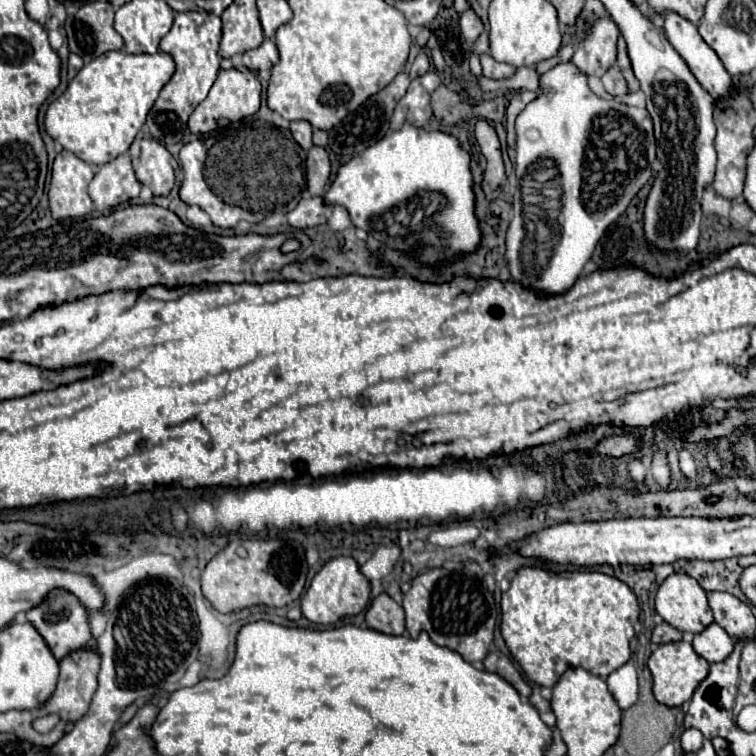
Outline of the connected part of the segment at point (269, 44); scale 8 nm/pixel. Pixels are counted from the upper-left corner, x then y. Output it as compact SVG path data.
M265 39L259 47L243 53L243 63L251 71L261 71L261 69L271 69L279 61L279 51L273 41Z

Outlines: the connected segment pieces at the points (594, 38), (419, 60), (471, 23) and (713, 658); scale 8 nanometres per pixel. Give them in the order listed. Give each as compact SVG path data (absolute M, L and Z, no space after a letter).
M609 15L599 17L579 43L571 63L575 63L589 79L601 79L601 75L615 63L617 37L619 29L615 21Z
M421 51L421 53L415 57L415 61L413 61L411 69L409 69L409 77L419 77L419 75L425 75L425 73L429 71L429 67L431 67L431 61L429 61L427 53L423 53L423 51Z
M467 9L465 13L461 13L459 25L461 25L461 33L463 33L463 37L465 37L467 43L473 43L473 41L479 37L479 33L483 31L481 19L479 19L479 17L475 15L475 11L471 11L471 9Z
M711 623L693 639L695 651L709 663L719 663L727 659L727 655L731 655L733 651L733 645L733 639L717 623Z

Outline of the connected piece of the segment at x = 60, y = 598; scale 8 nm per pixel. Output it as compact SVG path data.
M51 591L51 595L35 609L27 611L27 621L39 631L39 635L45 639L47 647L51 647L51 653L55 659L63 659L71 651L79 651L85 647L85 643L91 639L91 629L87 623L87 611L79 605L79 601L65 593L65 591Z

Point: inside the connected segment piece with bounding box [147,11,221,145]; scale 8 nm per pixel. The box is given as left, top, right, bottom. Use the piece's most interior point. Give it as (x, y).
(193, 41)

